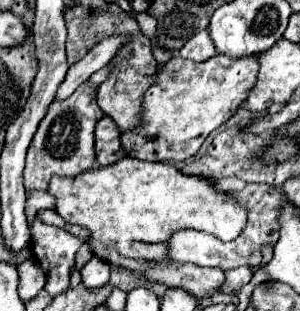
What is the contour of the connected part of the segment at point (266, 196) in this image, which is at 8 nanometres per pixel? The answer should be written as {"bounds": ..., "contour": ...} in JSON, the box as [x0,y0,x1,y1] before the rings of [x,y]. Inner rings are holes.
{"bounds":[169,184,283,270],"contour":[[[247,184],[243,190],[239,192],[231,192],[241,204],[247,206],[249,210],[249,220],[245,230],[239,234],[239,238],[231,240],[231,242],[223,242],[207,232],[197,232],[197,230],[181,230],[175,232],[169,240],[169,256],[175,262],[191,262],[197,266],[211,266],[211,268],[219,268],[219,270],[231,270],[231,268],[239,268],[239,266],[251,266],[257,268],[261,266],[261,252],[259,246],[261,244],[275,244],[279,238],[279,202],[283,202],[283,194],[281,190],[277,190],[275,186],[269,184]]]}

